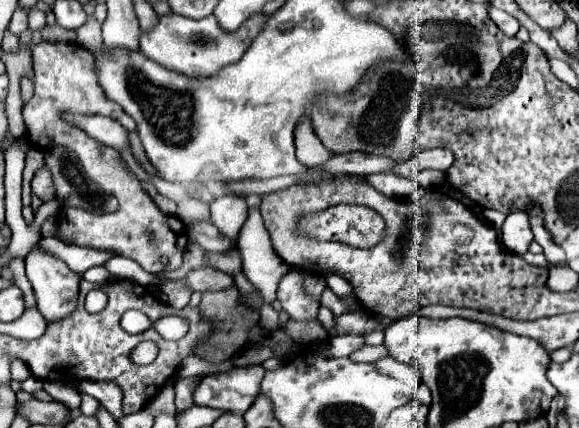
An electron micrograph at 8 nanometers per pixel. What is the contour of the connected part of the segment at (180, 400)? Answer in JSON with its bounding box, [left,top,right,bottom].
[175,378,199,412]

